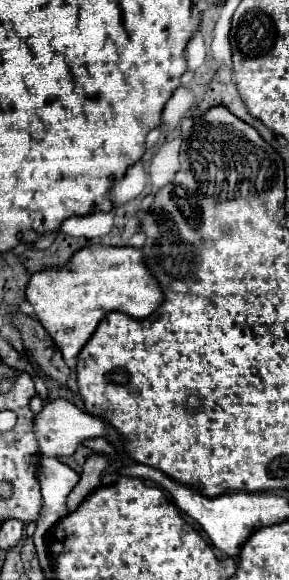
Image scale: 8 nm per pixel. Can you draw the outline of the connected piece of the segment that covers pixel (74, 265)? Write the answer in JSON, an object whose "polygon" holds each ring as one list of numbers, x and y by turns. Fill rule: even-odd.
{"polygon":[[91,245,77,251,63,269,35,273,27,287,27,301,53,335,65,361,71,363,107,313,119,311,133,319,147,319,163,303,163,291,147,269,141,249]]}

